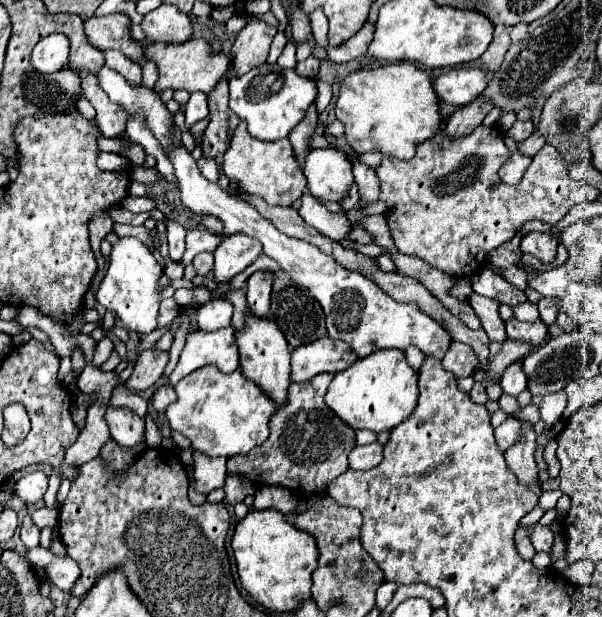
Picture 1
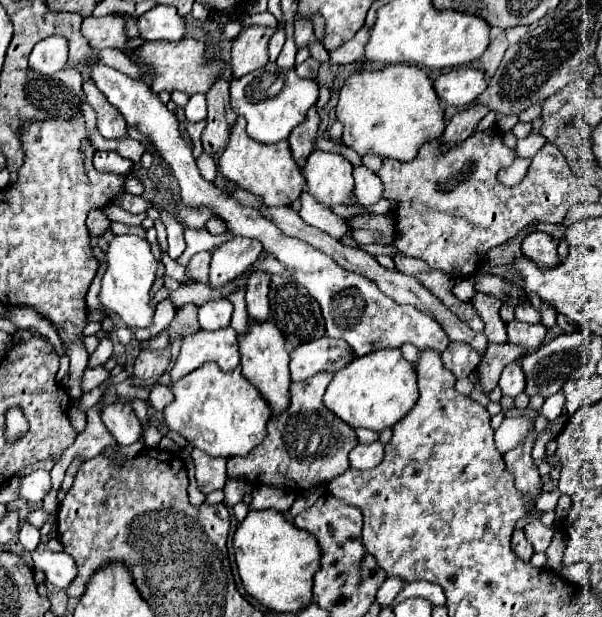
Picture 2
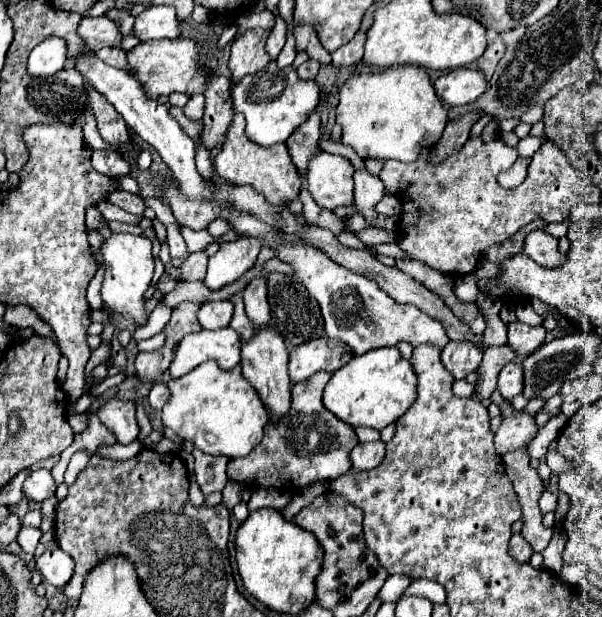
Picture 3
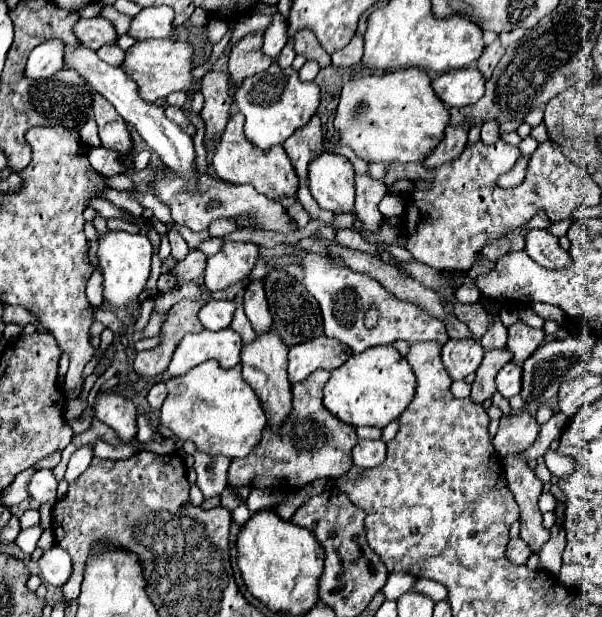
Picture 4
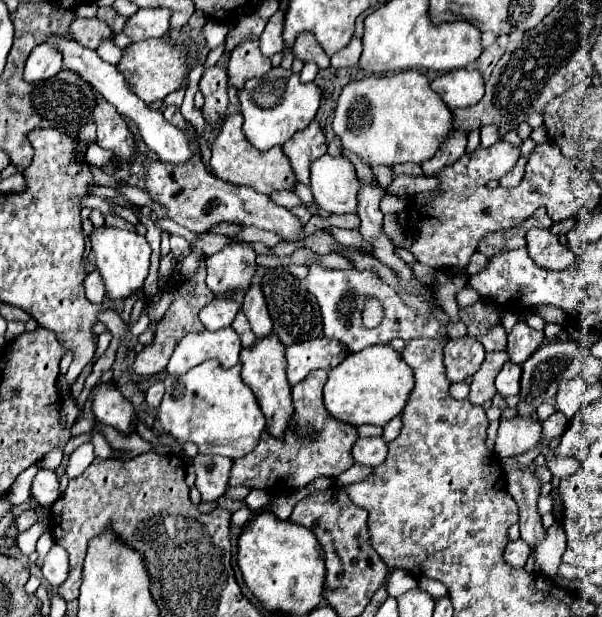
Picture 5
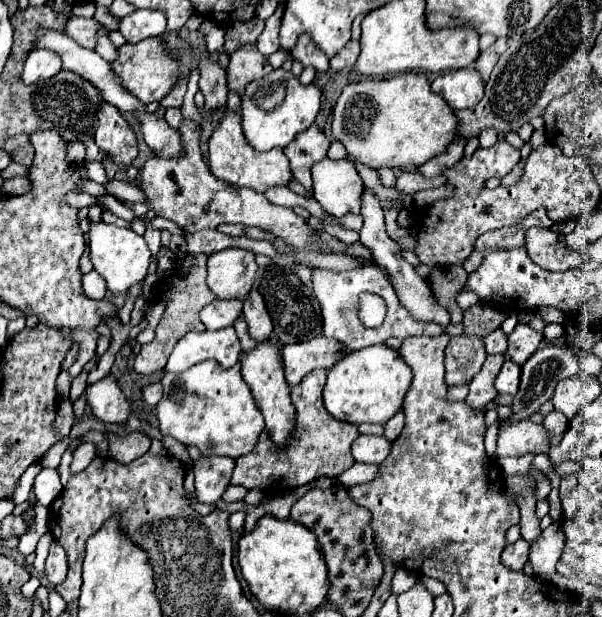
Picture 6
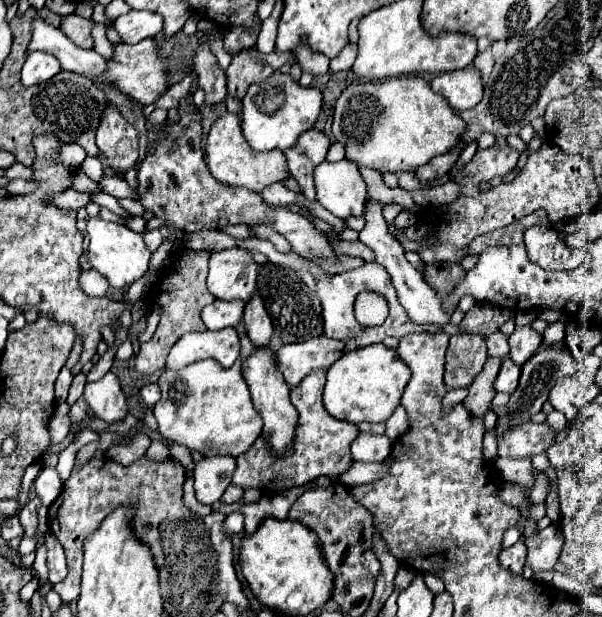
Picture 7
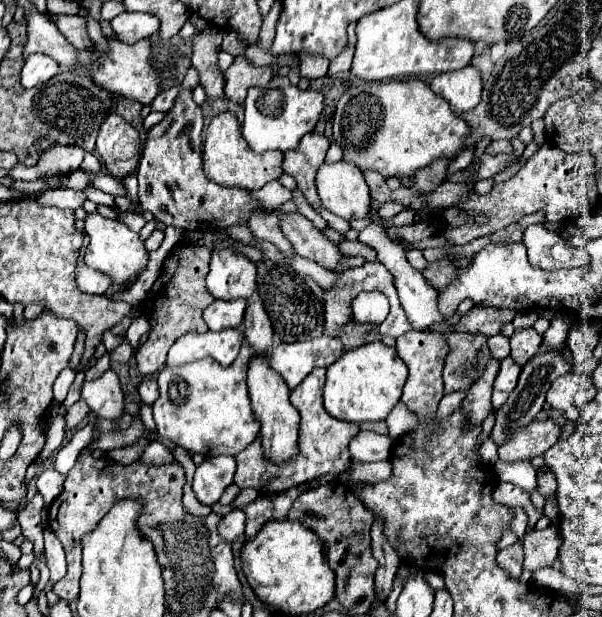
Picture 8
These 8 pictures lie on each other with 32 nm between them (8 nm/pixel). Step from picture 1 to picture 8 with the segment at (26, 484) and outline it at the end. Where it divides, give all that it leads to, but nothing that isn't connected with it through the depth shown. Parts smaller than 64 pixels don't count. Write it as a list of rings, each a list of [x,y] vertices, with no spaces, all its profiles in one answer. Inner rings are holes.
[[[46,468],[46,470],[40,474],[36,486],[38,486],[38,492],[44,496],[46,506],[50,506],[50,502],[52,502],[56,496],[60,496],[60,492],[62,492],[62,488],[64,488],[64,480],[66,480],[66,476],[62,476],[62,474],[60,474],[58,470],[54,470],[54,468]]]

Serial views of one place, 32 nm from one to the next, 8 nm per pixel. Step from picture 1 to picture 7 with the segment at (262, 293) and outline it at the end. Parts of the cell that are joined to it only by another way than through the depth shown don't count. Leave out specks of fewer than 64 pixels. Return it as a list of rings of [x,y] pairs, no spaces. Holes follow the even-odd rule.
[[[256,294],[252,296],[252,300],[246,302],[244,326],[246,326],[246,334],[252,340],[254,348],[270,348],[272,322],[270,322],[270,318],[266,314],[264,302]]]

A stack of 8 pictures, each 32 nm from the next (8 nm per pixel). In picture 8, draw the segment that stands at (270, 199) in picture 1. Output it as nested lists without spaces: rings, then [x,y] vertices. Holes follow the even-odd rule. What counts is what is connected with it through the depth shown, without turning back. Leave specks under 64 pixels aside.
[[[224,112],[216,114],[206,128],[206,138],[204,138],[204,150],[202,150],[202,164],[204,164],[204,176],[210,180],[216,180],[216,184],[224,186],[240,186],[244,190],[254,190],[262,188],[266,182],[276,180],[282,174],[282,154],[278,150],[270,150],[264,154],[256,154],[244,140],[240,132],[240,124],[234,114]]]

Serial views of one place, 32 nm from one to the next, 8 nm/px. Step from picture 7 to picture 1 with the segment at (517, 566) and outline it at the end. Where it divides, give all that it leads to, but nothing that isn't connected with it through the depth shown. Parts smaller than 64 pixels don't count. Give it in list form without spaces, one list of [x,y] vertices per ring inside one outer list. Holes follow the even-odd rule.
[[[518,528],[516,534],[514,534],[514,546],[518,550],[518,554],[524,558],[524,560],[532,560],[532,556],[536,554],[530,538],[528,538],[528,530],[526,528]]]

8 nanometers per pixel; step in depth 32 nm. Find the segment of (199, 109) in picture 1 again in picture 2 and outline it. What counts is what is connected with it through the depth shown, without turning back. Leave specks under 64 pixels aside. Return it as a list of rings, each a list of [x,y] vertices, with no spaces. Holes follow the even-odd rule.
[[[194,94],[194,96],[190,96],[188,104],[184,106],[184,112],[186,112],[186,118],[188,118],[190,122],[204,120],[204,118],[206,118],[206,98],[204,98],[204,94]]]

